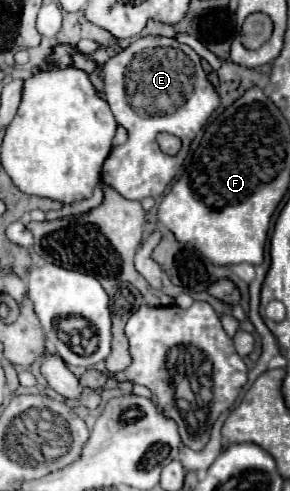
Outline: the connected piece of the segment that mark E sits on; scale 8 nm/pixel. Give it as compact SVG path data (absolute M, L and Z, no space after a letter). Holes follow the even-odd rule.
M147 35L135 39L127 49L111 57L105 63L101 77L105 81L109 107L117 123L125 127L129 135L127 143L113 147L105 159L101 173L103 183L133 201L163 195L171 179L177 175L189 151L189 143L219 105L219 95L207 81L199 55L175 39L167 41ZM157 133L179 137L183 143L181 151L177 155L165 155L157 145Z

